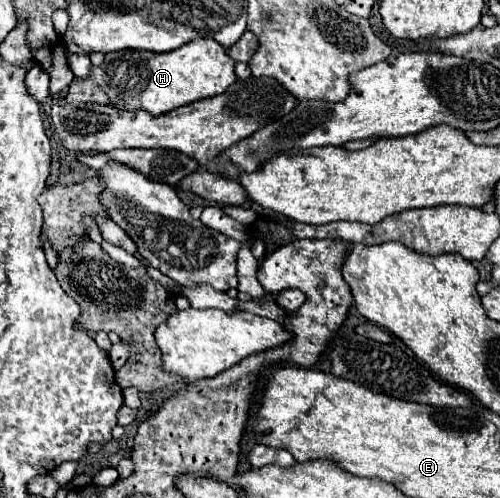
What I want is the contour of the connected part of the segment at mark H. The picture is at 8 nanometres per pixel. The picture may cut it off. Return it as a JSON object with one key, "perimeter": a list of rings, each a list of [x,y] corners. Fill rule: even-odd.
{"perimeter":[[[195,39],[171,53],[117,51],[107,53],[101,67],[91,69],[89,79],[75,79],[67,89],[67,103],[103,103],[119,109],[145,109],[151,115],[163,115],[181,105],[223,93],[237,81],[235,61],[215,39]]]}

